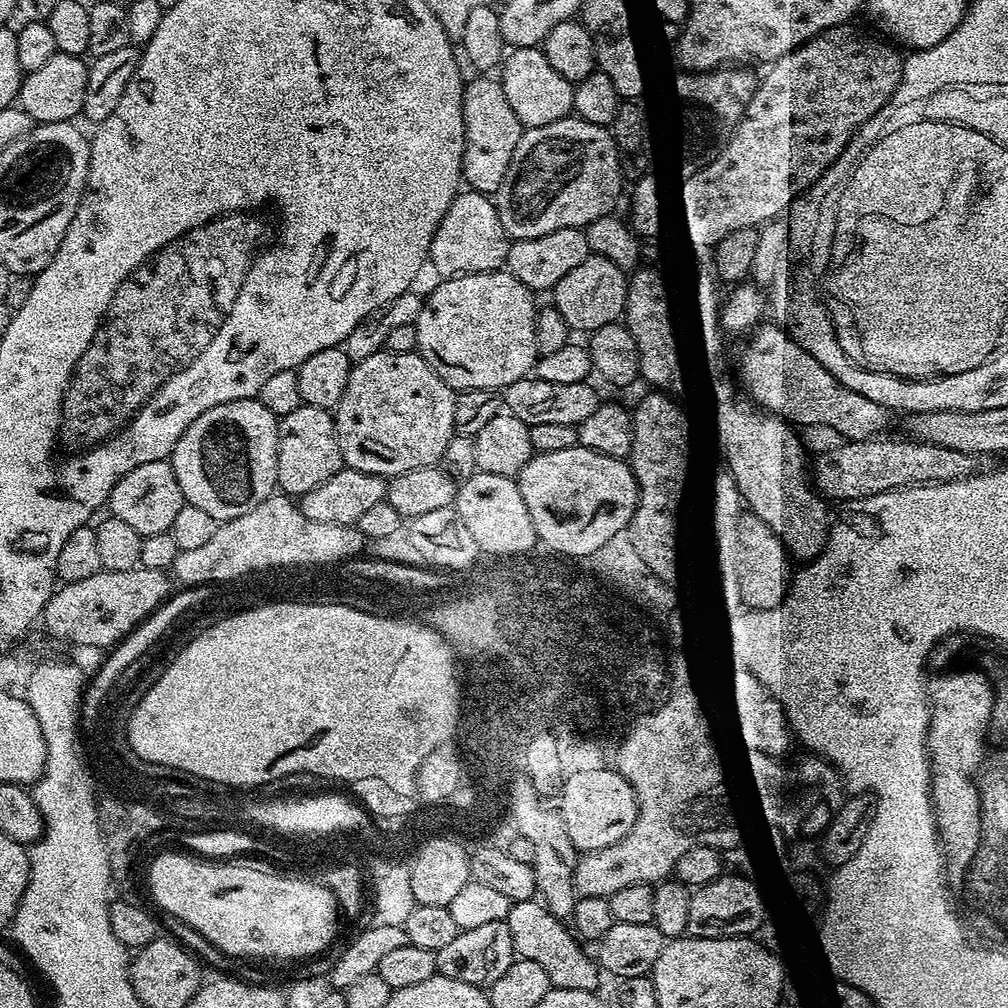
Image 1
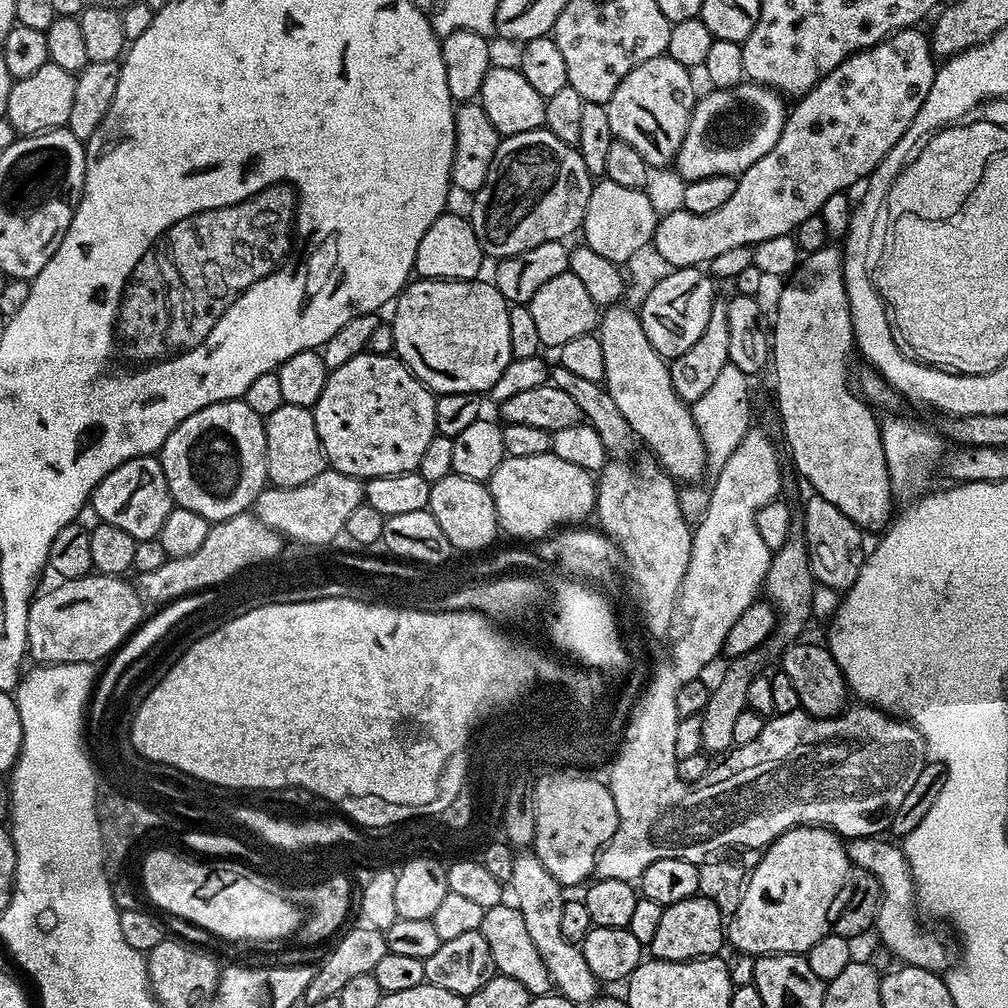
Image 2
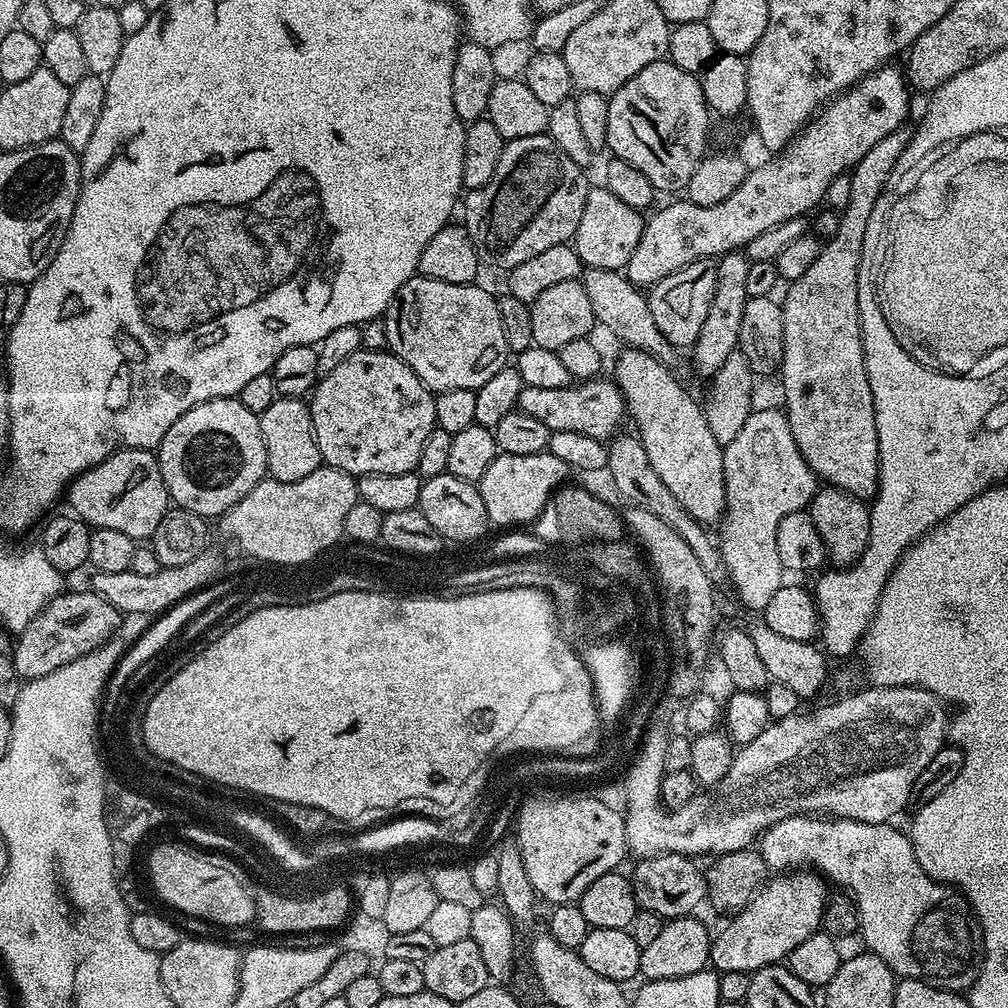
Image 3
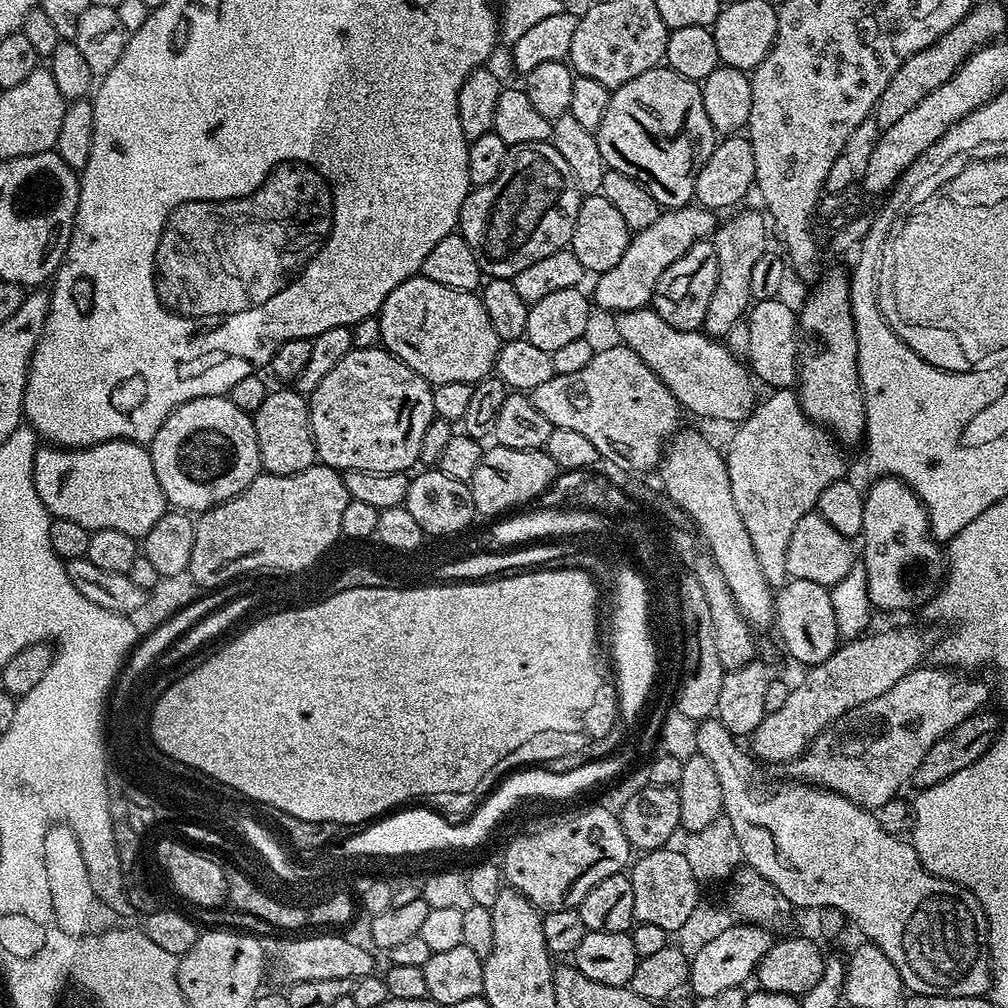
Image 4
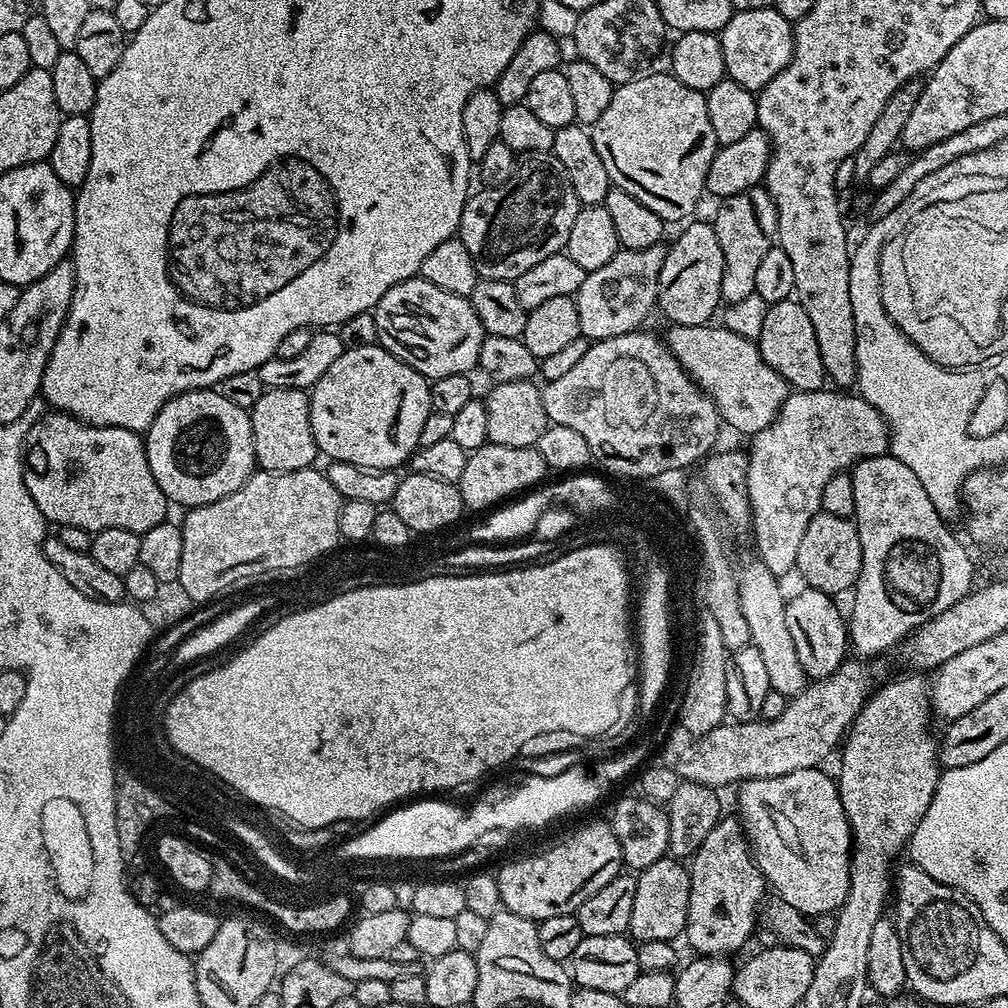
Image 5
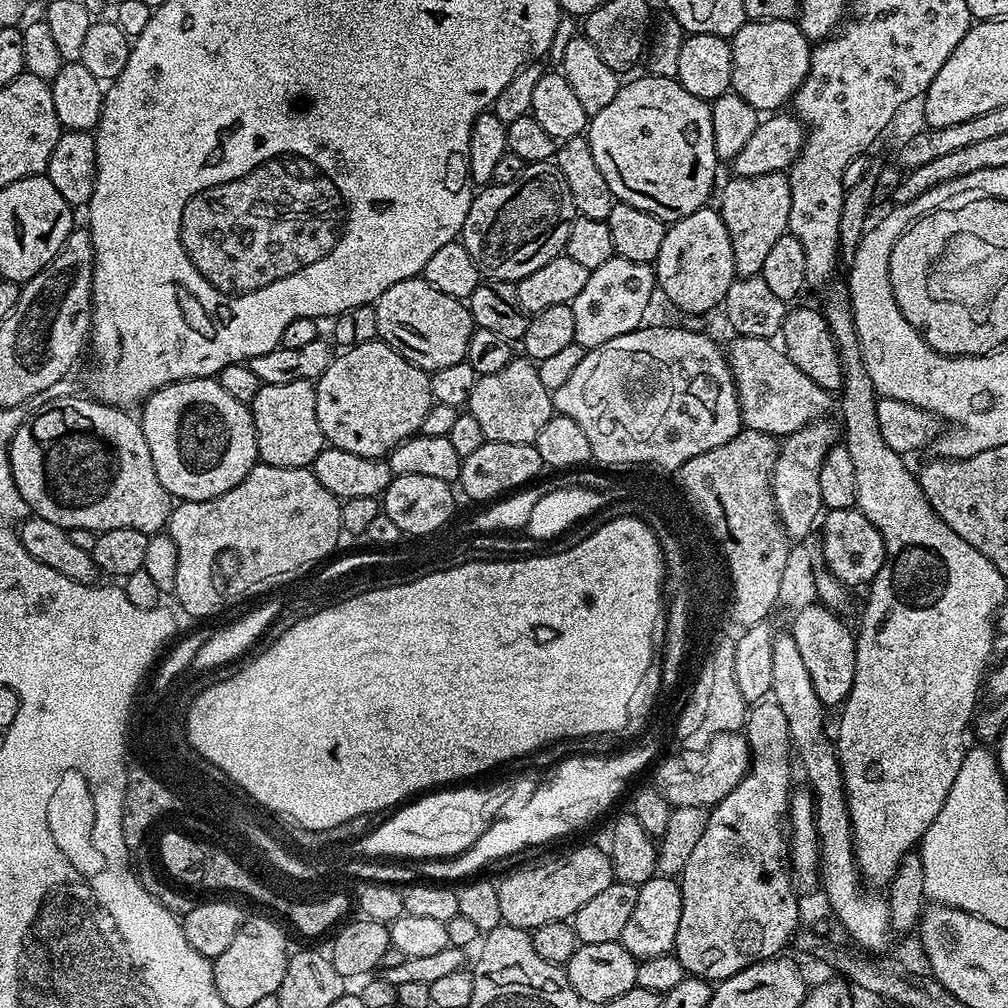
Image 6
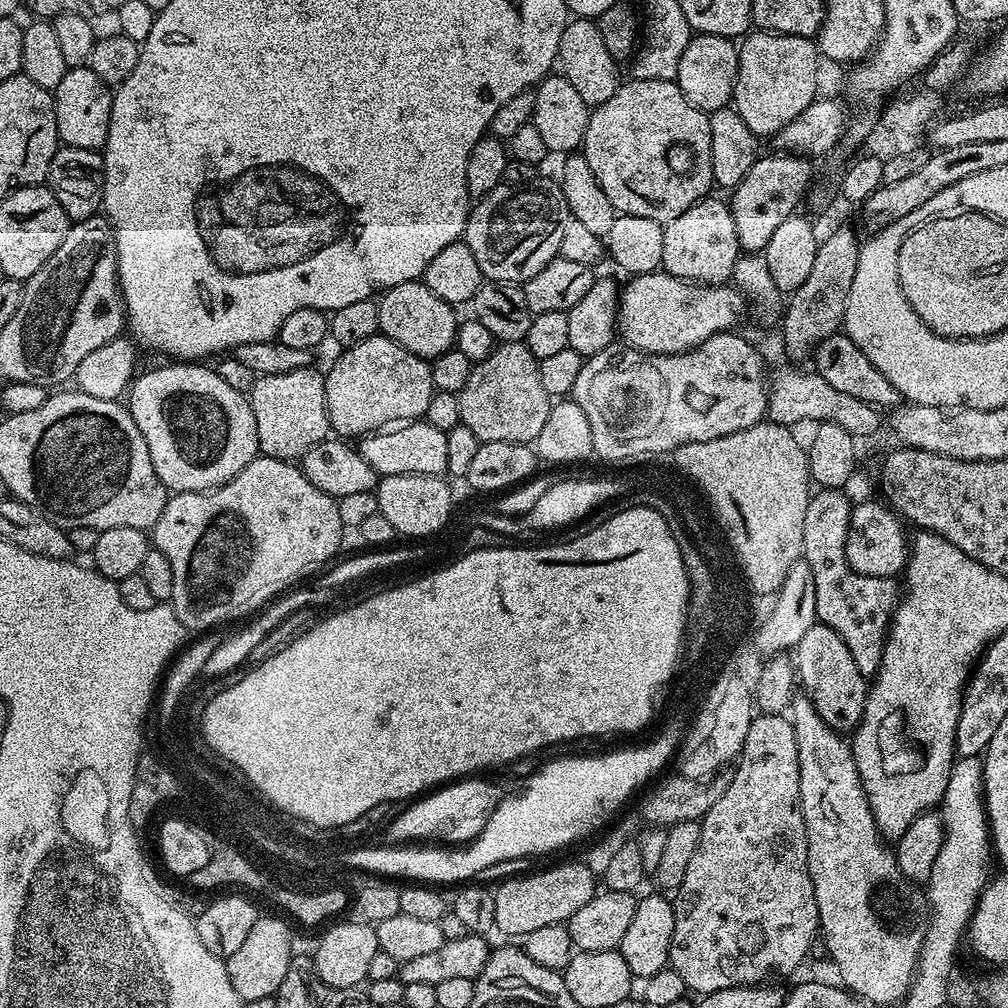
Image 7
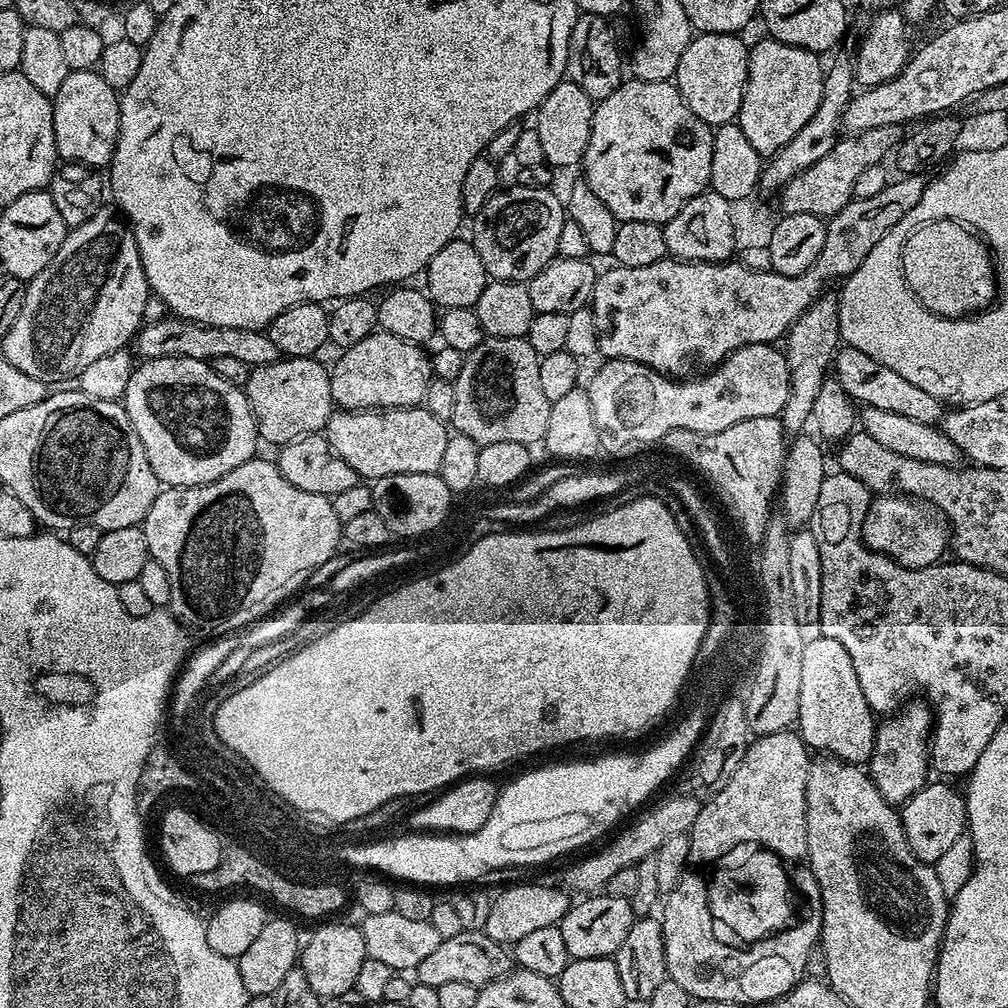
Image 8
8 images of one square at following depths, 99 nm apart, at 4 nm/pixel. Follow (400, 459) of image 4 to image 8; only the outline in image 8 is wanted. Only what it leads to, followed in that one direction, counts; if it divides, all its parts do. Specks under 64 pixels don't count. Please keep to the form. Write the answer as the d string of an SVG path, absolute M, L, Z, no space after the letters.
M377 330L355 346L343 349L339 353L340 361L330 368L333 401L344 410L387 410L419 405L434 378L429 353L420 348L423 347L419 343Z

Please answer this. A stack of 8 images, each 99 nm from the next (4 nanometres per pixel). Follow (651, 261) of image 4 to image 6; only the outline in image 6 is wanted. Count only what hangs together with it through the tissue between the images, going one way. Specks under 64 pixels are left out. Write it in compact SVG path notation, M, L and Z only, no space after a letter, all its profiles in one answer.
M613 255L602 266L591 269L578 298L571 302L574 314L574 342L585 350L602 346L610 338L622 338L645 323L652 291L657 291L656 270L653 265L630 262L630 258Z

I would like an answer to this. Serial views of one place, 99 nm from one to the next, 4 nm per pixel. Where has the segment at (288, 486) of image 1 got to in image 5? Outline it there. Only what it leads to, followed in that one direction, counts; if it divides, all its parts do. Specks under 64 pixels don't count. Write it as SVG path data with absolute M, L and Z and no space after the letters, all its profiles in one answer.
M269 388L250 410L256 468L262 472L293 472L313 467L318 449L310 426L309 393L305 389Z

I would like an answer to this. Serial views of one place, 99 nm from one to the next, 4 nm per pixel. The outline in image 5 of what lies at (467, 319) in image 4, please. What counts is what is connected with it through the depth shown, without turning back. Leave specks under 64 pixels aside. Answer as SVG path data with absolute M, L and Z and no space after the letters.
M413 278L386 290L386 294L382 294L376 303L374 315L380 347L406 362L415 372L421 372L429 381L446 378L446 374L471 373L471 368L475 369L480 363L480 351L486 333L469 297L450 294L450 290L434 286L434 282Z

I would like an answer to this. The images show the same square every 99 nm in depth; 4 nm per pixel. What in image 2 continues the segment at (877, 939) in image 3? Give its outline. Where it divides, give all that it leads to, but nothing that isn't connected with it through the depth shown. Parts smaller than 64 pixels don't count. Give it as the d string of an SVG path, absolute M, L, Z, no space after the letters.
M867 836L861 840L851 841L847 845L848 856L853 865L868 872L880 884L882 895L874 932L880 935L881 942L900 959L897 961L913 968L925 968L931 972L943 973L950 964L948 948L930 929L920 928L920 920L916 917L917 909L914 907L916 888L912 885L912 875L908 859L904 856L904 849L899 843L884 839Z

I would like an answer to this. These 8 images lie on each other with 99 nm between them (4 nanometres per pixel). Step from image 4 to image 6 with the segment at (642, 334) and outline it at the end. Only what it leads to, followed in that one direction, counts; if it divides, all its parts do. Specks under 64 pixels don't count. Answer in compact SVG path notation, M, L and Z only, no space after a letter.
M736 336L733 341L732 345L727 345L726 355L740 399L740 418L744 428L783 438L825 419L831 408L833 411L833 393L818 386L814 378L806 378L806 374L790 362L783 347L776 345L775 348L772 340L749 336Z

